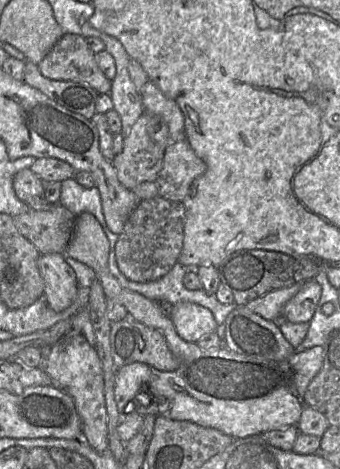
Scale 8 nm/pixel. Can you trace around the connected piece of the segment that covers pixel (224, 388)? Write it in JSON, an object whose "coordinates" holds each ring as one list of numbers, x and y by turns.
{"coordinates":[[89,212,78,215,66,256,93,268,107,299,124,305,129,318,161,331,170,350,180,361,180,366,174,371,161,371,145,363,119,366,114,395,120,412,133,412,130,406,132,409,143,400,150,401,151,404,145,411,137,411,144,417,154,414,172,420,190,421,215,428,234,439,297,425,306,407,304,395,307,387,323,366,323,346,296,351,283,360,241,355,226,347,203,350,197,343,186,341,178,334,170,317,170,307,163,307,120,285,109,270,109,252,109,239,96,217]]}

